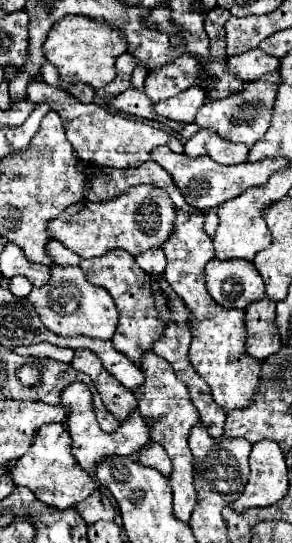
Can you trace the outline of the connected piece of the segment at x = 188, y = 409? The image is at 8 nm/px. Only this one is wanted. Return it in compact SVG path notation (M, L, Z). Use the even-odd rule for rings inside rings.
M146 352L144 360L142 360L142 372L146 376L146 382L134 392L134 396L138 400L138 410L144 418L148 418L148 416L158 418L158 422L154 426L150 426L152 440L166 450L166 454L170 456L170 460L174 464L174 472L170 476L170 486L174 490L174 516L182 522L188 522L192 516L192 510L196 506L196 490L194 490L194 478L192 478L194 458L188 448L188 434L190 434L192 426L200 420L198 410L188 398L188 388L184 386L182 380L176 378L172 366L164 358L160 358L154 352Z

